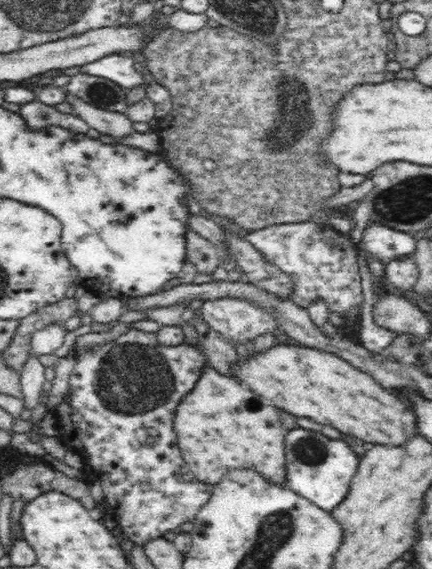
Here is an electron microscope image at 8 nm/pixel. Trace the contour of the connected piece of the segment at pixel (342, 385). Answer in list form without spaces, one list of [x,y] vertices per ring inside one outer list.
[[[279,343],[261,351],[249,351],[248,357],[230,365],[230,375],[257,396],[281,409],[279,412],[309,417],[369,443],[399,445],[415,433],[416,413],[409,411],[403,401],[387,393],[371,375],[359,371],[331,352],[301,344]]]

